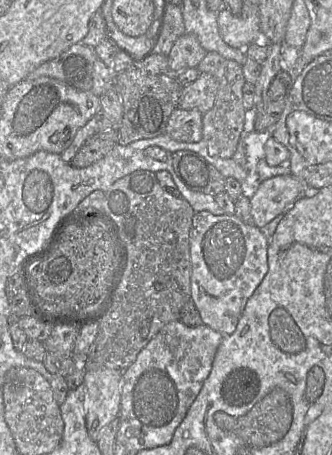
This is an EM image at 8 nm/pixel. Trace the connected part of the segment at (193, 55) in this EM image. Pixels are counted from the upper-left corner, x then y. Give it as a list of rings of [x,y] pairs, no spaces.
[[[184,33],[168,55],[169,72],[178,74],[186,68],[196,68],[206,54],[195,34]]]

